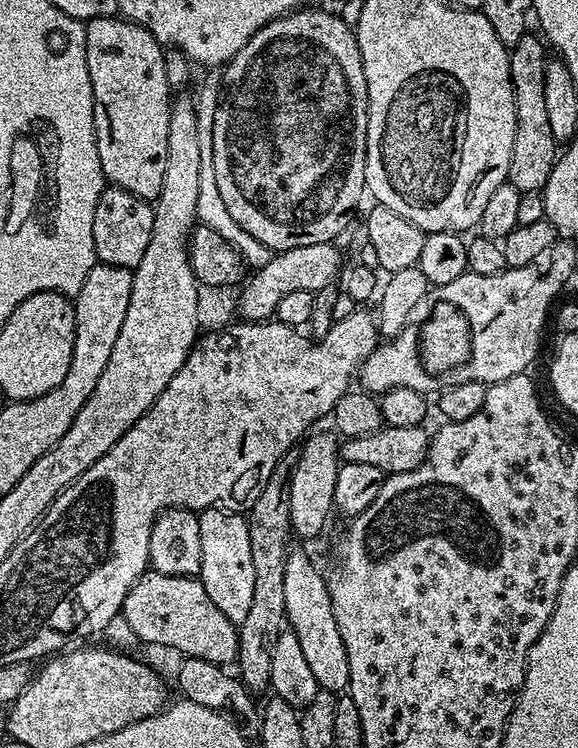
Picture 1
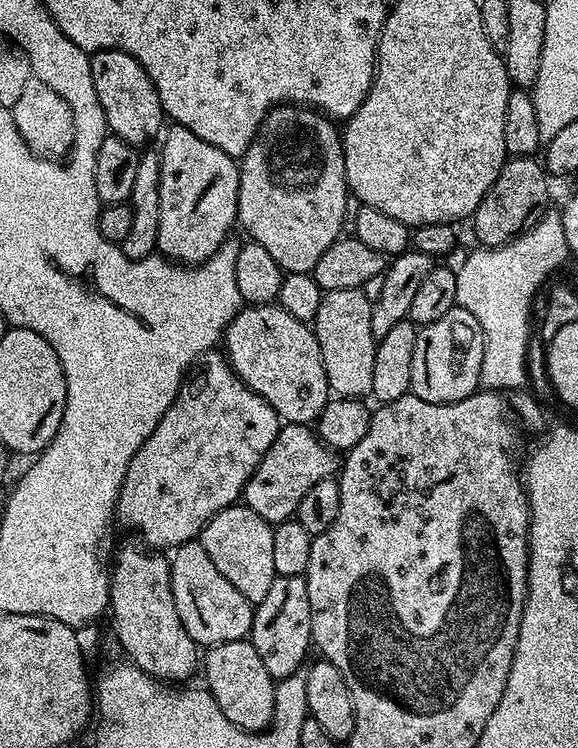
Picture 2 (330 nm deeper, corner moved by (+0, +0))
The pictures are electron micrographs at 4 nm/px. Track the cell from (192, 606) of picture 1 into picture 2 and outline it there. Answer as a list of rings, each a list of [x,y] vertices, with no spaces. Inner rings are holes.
[[[251,639],[213,644],[205,652],[208,653],[202,656],[203,683],[214,702],[218,702],[222,714],[247,732],[265,731],[272,723],[277,681],[272,679],[266,666],[262,666],[262,658],[258,658],[258,650],[254,650]]]

